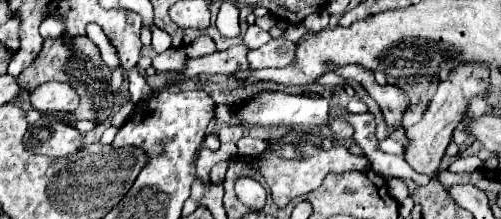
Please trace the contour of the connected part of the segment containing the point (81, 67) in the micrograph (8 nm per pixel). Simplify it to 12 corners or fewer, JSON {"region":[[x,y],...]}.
{"region":[[85,36],[45,40],[19,74],[23,92],[65,82],[79,120],[103,124],[115,106],[111,70]]}

